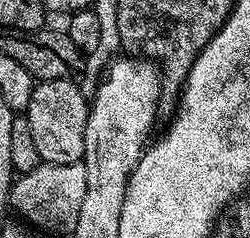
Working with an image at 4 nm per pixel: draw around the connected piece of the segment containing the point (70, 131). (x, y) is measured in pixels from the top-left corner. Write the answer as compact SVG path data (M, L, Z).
M71 79L41 80L30 98L30 106L26 113L30 122L30 134L34 134L34 146L38 146L38 154L45 164L78 164L84 159L84 135L90 104L81 92L81 85L72 83Z

